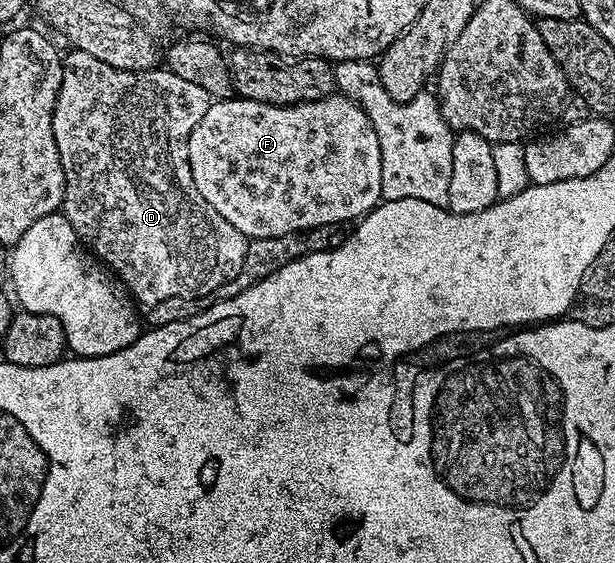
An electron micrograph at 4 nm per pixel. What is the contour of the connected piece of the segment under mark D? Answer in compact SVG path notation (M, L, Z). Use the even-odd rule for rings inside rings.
M70 50L67 53L62 61L60 94L56 98L56 106L52 114L52 132L58 143L58 153L66 179L61 211L68 218L68 222L72 222L83 245L122 281L126 291L139 305L149 306L156 302L164 302L164 298L191 300L197 296L210 296L221 284L240 274L248 243L247 236L240 234L240 230L236 230L232 222L220 218L220 214L216 214L216 210L212 210L212 206L204 202L204 197L201 196L200 190L196 190L196 181L192 178L192 166L188 162L188 142L200 118L208 114L212 103L211 96L202 87L195 86L185 78L176 78L176 74L161 67L150 68L147 72L129 72L116 70L108 66L108 62L100 62L100 58L92 58L92 54L84 54L77 50Z

